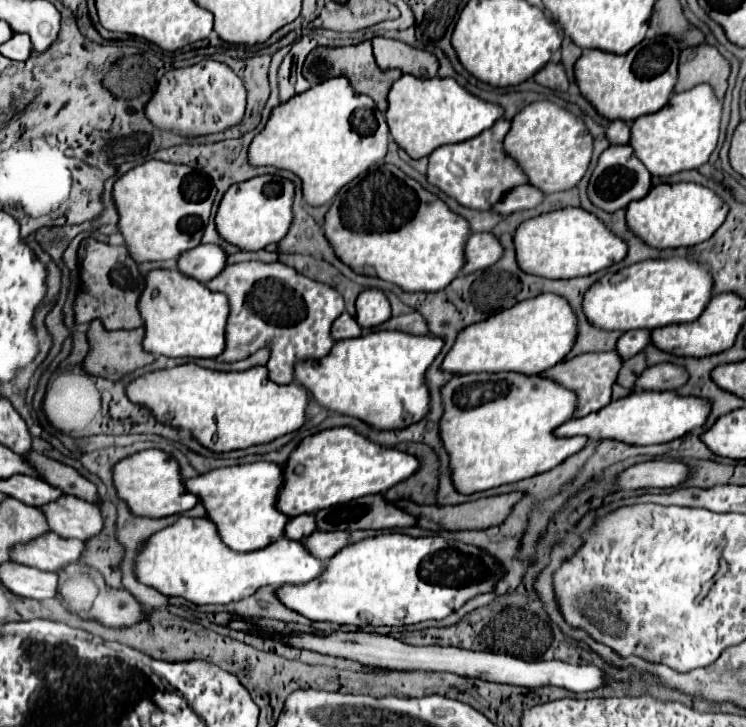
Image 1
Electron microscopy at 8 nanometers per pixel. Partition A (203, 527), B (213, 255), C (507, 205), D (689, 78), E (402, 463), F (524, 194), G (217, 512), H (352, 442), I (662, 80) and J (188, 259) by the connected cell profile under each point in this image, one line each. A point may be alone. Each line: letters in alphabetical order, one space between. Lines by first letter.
A
B J
C F
D
E H
G
I

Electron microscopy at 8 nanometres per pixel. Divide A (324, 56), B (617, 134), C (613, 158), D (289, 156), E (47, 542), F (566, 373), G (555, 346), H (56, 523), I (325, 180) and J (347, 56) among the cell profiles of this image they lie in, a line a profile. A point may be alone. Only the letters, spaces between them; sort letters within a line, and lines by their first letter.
A J
B
C
D I
E
F
G
H

